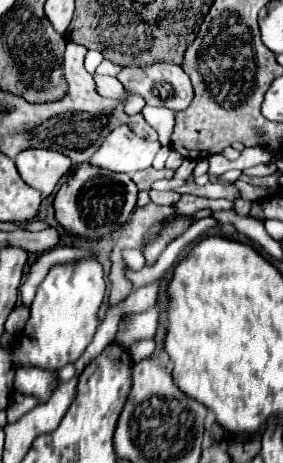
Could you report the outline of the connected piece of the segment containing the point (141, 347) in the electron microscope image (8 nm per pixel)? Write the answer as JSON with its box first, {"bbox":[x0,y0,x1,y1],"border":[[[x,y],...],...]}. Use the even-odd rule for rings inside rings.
{"bbox":[129,340,155,362],"border":[[[141,340],[141,342],[135,342],[131,348],[129,348],[129,356],[133,362],[139,362],[143,358],[149,358],[155,350],[155,342],[153,340]]]}

